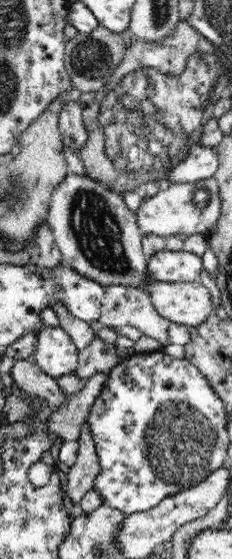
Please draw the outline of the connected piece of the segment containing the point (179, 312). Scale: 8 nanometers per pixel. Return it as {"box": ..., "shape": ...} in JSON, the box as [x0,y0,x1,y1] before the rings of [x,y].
{"box":[147,282,213,329],"shape":[[[147,282],[156,312],[167,321],[184,325],[188,329],[205,323],[213,314],[209,290],[200,282],[156,283]]]}

